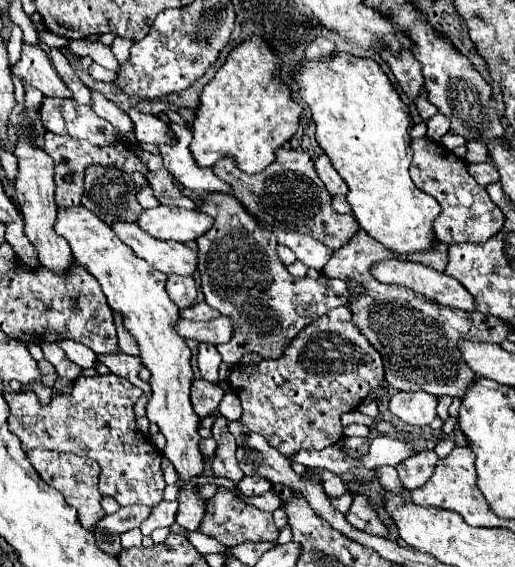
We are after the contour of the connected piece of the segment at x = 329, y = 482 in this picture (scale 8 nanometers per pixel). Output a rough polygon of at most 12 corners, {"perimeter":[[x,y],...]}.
{"perimeter":[[312,468],[310,474],[324,482],[328,496],[346,492],[342,478],[324,468]]}

